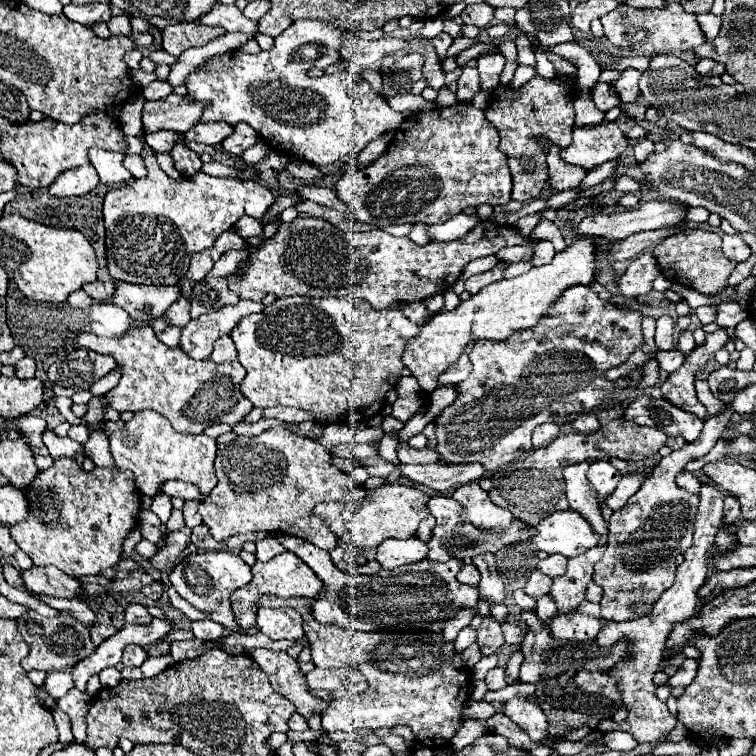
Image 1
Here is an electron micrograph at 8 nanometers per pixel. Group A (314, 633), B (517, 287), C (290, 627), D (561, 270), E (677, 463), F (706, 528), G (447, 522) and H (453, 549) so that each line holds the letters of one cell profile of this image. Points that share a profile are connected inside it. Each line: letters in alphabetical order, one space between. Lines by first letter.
A
B D
C
E
F
G H

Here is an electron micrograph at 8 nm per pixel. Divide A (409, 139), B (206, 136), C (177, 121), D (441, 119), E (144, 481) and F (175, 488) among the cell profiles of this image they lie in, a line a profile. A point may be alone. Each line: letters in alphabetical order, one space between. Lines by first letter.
A D
B
C
E
F

